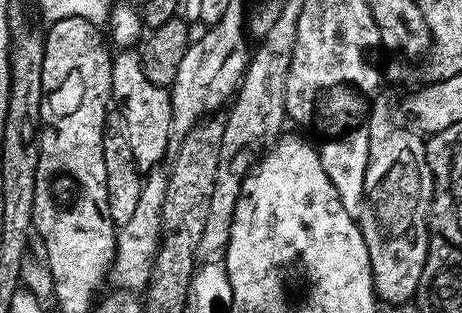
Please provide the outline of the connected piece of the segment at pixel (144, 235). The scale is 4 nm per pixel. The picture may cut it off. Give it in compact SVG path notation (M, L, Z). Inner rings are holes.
M156 168L146 175L141 200L137 200L137 209L133 212L133 220L118 227L115 235L115 260L109 278L123 292L146 291L151 281L151 270L155 267L155 257L159 254L163 232L161 208L165 204L168 175L161 171L162 169Z

